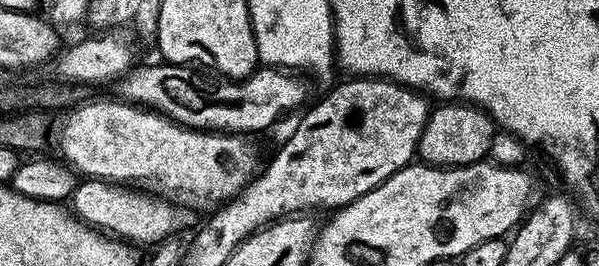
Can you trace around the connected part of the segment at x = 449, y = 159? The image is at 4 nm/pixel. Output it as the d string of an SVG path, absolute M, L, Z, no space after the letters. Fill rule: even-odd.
M444 102L433 107L428 113L428 121L422 130L418 156L425 164L442 168L456 168L459 164L475 164L488 156L498 126L492 117L475 104Z

